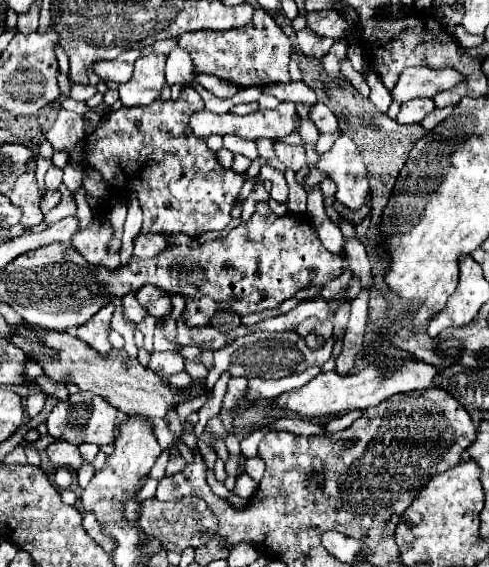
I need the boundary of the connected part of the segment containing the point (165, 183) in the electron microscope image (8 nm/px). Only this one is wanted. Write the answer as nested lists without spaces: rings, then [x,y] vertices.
[[[183,87],[181,97],[177,101],[155,101],[147,107],[121,107],[119,111],[111,111],[101,117],[97,129],[85,137],[85,165],[89,169],[97,169],[105,183],[109,183],[111,193],[109,199],[129,199],[135,197],[139,207],[143,209],[143,227],[141,233],[185,233],[197,237],[205,231],[221,231],[231,221],[233,201],[241,191],[247,175],[239,175],[233,169],[223,169],[213,151],[209,151],[203,139],[195,137],[189,127],[189,115],[203,109],[201,95]]]

